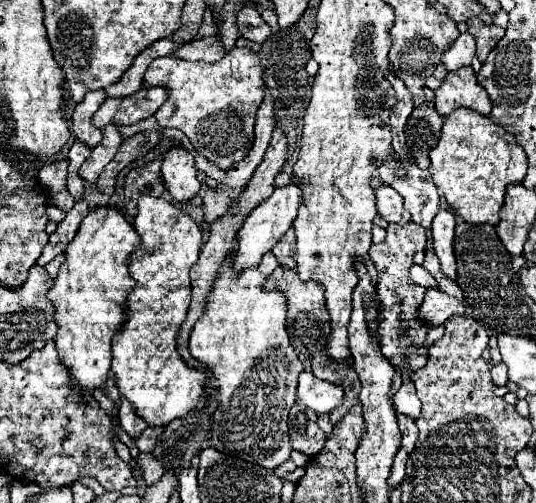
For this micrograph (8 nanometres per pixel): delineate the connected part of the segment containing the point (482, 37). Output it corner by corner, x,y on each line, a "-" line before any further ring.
471,18
467,20
467,32
477,40
477,58
481,62
485,62
487,54
497,46
497,42
503,38
505,30
491,24
487,26
485,22
481,22
479,18

